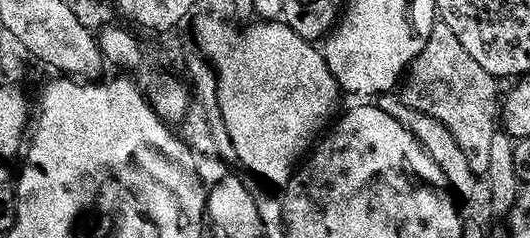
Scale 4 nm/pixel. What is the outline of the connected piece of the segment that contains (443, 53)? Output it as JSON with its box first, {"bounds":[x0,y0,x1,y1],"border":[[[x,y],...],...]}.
{"bounds":[401,21,501,169],"border":[[[439,21],[436,22],[425,49],[421,49],[418,57],[411,62],[409,74],[401,87],[401,99],[441,121],[449,129],[449,133],[453,133],[457,145],[461,145],[465,157],[469,157],[469,165],[485,169],[489,165],[492,140],[501,119],[499,87],[500,80],[485,73],[485,69],[481,69],[481,65],[477,65],[477,61],[469,57],[465,45],[457,41],[457,33],[453,33],[449,25]]]}

